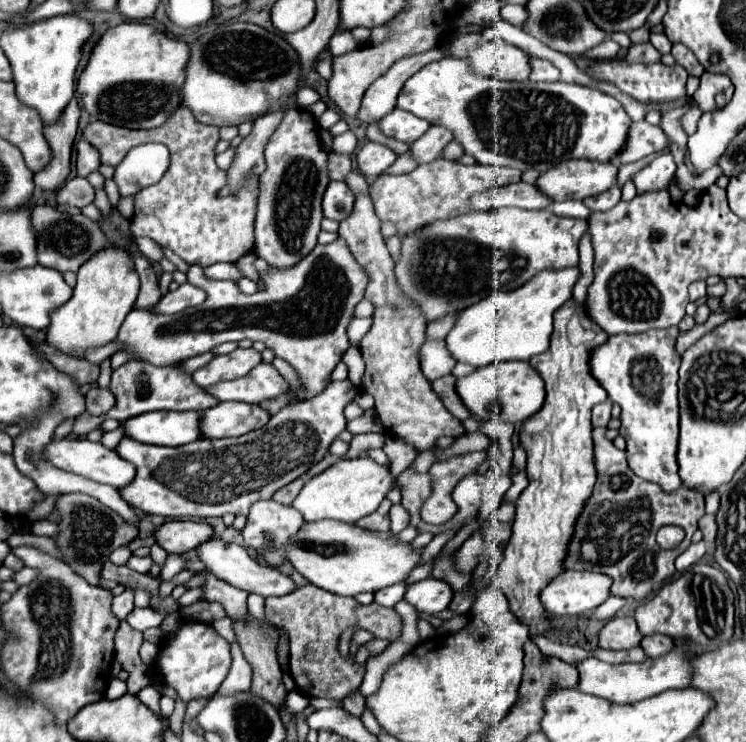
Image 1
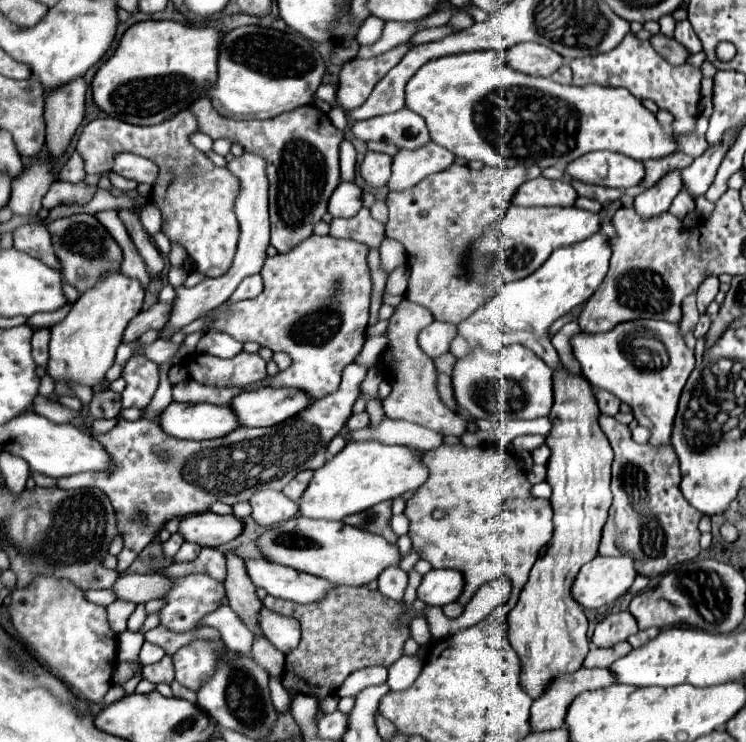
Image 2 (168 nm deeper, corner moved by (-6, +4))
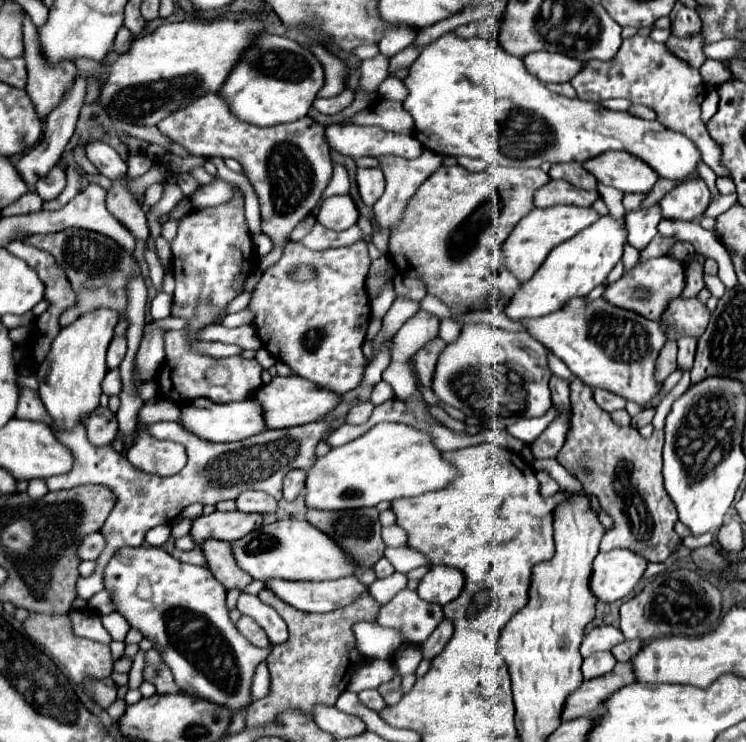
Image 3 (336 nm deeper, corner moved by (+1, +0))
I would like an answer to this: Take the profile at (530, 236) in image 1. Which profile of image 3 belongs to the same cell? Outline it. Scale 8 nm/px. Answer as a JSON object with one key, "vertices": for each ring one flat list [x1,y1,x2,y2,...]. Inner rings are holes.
{"vertices":[[580,206,536,208,532,214,528,214,526,218,522,218,518,222,518,226,510,234,508,242,504,242,504,246,502,246,508,270,512,270,516,274,516,278,520,278,520,282,528,282,536,274,536,270,542,266,542,262,546,260,548,252,554,246,576,236,580,230,588,228,598,218,600,218,600,214,594,208,580,208]]}

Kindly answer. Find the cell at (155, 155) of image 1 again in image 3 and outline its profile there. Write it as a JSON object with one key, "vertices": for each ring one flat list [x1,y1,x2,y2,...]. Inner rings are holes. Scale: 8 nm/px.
{"vertices":[[88,140,86,144,88,160,98,168,100,174,108,176,110,180,126,176,128,170,126,162,118,156,118,152,110,144,106,144,104,140]]}

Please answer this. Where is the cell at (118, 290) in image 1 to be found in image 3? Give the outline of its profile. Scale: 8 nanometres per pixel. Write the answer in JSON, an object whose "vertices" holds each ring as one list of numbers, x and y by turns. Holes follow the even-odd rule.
{"vertices":[[94,310,84,318,78,318,72,326,60,330,52,348,36,372,40,384,38,394,54,422,56,430,72,430,100,406,100,382,106,376,106,348,114,336,118,314,114,310]]}

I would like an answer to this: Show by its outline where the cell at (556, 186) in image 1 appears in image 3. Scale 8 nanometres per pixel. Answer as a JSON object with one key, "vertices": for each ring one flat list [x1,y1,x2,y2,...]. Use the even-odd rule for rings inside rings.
{"vertices":[[608,150,596,158,582,164,588,172,596,176,598,182,614,186,622,192,650,192,660,178,644,160,632,156,630,152]]}

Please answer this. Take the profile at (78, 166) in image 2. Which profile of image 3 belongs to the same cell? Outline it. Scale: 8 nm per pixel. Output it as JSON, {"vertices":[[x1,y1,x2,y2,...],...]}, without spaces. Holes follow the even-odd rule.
{"vertices":[[56,166,56,168,52,168,44,178,40,178,40,180,36,182,34,192,36,192,44,202,48,202,48,200,54,200,54,198,64,190,64,186,66,186,66,172]]}

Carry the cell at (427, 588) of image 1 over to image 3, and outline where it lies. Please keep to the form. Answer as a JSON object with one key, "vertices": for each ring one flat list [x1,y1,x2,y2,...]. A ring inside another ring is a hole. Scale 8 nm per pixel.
{"vertices":[[432,566,428,574,420,580,418,594,426,602,436,602,440,606,456,600,464,588,464,574,450,566]]}

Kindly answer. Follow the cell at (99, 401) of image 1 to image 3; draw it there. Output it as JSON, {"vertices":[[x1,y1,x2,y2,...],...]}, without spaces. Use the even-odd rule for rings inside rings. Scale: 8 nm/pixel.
{"vertices":[[98,408,92,412,92,416,86,422,86,434,90,444,94,446,106,446,112,444,118,434,118,422,116,416,108,408]]}

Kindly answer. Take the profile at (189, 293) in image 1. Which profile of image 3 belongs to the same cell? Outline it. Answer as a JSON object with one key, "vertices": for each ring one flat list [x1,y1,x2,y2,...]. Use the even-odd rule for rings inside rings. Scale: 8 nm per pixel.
{"vertices":[[120,336,120,338,114,338,108,346,108,356,106,356,106,366,108,370,114,370,120,366,120,362,124,360,124,354,126,354,126,336]]}

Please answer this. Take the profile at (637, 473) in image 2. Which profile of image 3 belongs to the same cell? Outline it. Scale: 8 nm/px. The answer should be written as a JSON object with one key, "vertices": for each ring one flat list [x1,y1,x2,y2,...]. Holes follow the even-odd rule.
{"vertices":[[574,378,570,382,570,402,572,402,572,424,566,436,562,450,558,452,556,460,582,482,582,486,600,498,602,508,612,516,614,528,604,534,600,542,600,552,608,552,614,548,628,548,648,562,666,562,672,552,680,546,680,536,674,532,674,522,678,520,676,506,668,492,664,490,662,480,662,444,664,444,664,430,654,430,650,438,640,436,640,432,632,426,616,426,608,412,598,408,592,398,592,388]]}

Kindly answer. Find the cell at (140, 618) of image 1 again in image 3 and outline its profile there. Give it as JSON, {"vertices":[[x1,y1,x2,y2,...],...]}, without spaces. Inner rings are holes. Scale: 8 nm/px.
{"vertices":[[110,612,110,614,106,614,106,616,102,616,102,624,104,624,104,628,108,630,108,634,114,638,114,640,124,640,124,636,128,634,128,630,130,630,130,626,128,626,128,622,124,620,124,616,120,616,118,612]]}

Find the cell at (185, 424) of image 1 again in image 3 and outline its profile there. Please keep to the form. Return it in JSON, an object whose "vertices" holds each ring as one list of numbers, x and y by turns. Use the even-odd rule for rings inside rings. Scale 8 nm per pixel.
{"vertices":[[206,398,192,400,182,406,182,426,192,430,200,438,208,438,212,442,238,442,250,436,256,436,266,430,264,422,264,408,256,400,248,402,228,402,228,404,218,404]]}

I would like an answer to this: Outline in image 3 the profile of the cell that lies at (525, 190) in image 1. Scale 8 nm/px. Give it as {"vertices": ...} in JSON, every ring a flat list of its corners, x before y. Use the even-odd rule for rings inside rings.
{"vertices":[[550,180,546,186,542,186,536,192,536,206,546,208,546,206,556,206,556,204,576,204,576,206,592,206,600,194,596,190,580,190,574,188,570,182,560,182,560,180]]}

